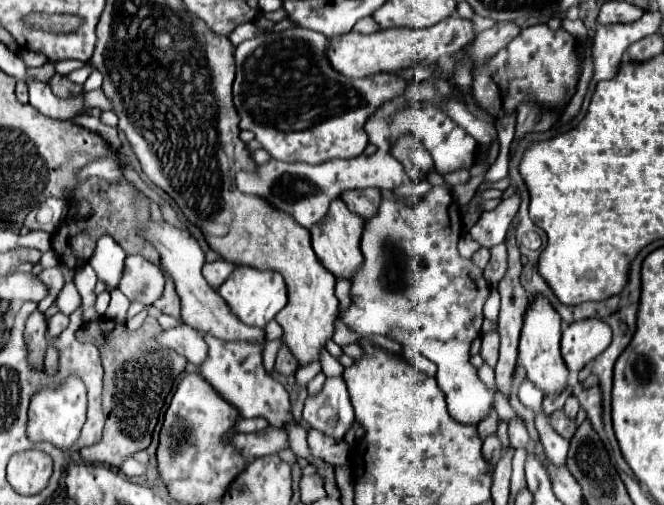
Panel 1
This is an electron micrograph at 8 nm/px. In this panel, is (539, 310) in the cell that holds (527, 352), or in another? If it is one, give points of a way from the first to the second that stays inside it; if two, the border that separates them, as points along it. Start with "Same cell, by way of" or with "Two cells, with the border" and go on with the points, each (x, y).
Same cell, by way of (537, 331)

